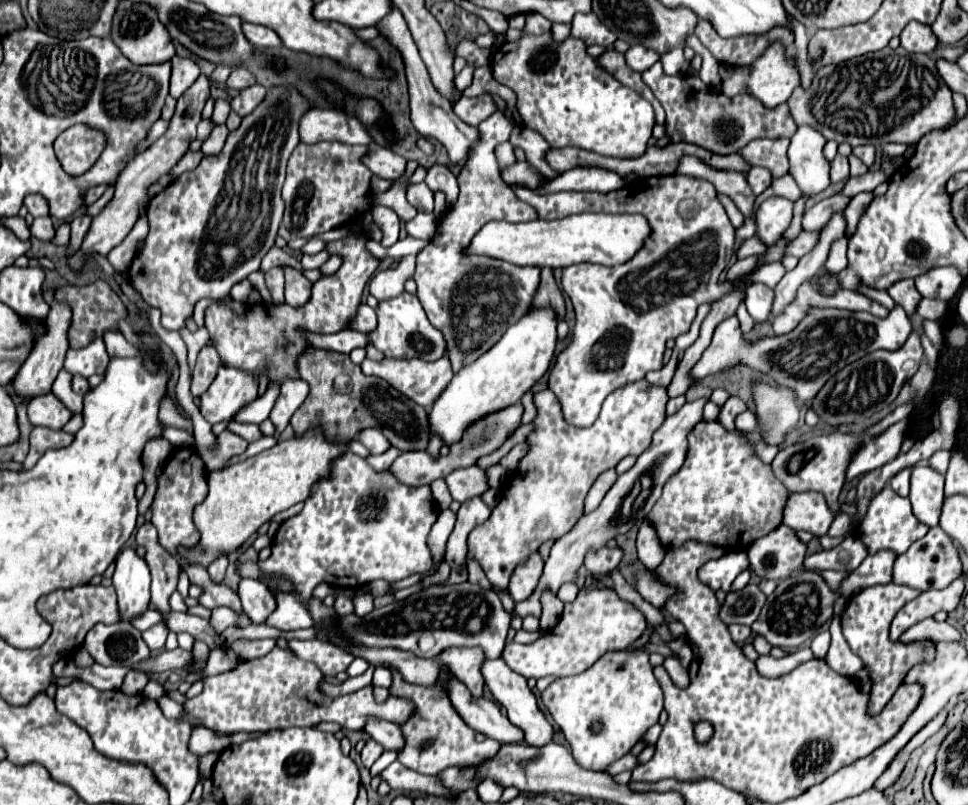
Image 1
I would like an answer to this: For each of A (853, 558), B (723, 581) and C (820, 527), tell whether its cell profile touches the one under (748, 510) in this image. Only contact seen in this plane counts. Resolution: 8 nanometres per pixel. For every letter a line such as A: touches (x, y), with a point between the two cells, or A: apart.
A: apart
B: touches (736, 549)
C: touches (783, 508)

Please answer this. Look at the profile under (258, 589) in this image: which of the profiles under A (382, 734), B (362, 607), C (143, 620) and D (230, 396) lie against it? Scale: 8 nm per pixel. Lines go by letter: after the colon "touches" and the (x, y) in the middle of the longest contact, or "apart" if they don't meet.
A: apart
B: apart
C: apart
D: apart

